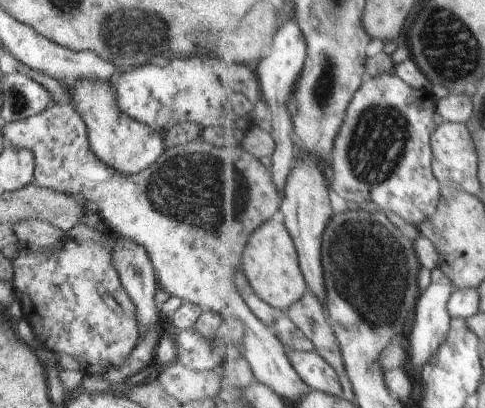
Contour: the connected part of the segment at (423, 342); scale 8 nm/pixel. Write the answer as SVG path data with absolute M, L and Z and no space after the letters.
M434 268L430 271L431 282L420 293L420 301L416 305L415 321L413 323L410 343L408 343L408 349L410 353L410 359L406 367L412 367L412 378L415 381L418 378L419 372L424 370L424 367L428 363L432 363L432 359L436 358L440 347L446 343L448 339L448 333L451 327L451 315L449 312L449 301L454 293L456 287L452 283L452 279L442 273L439 268Z

